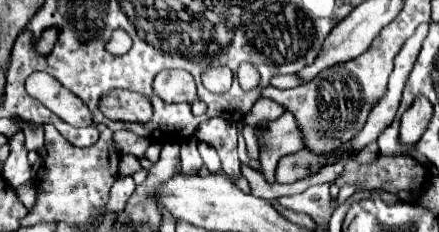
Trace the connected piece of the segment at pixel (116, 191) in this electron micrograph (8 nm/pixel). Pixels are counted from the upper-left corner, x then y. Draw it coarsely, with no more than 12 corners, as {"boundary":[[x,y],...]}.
{"boundary":[[132,175],[118,177],[110,189],[108,211],[124,209],[136,183]]}

